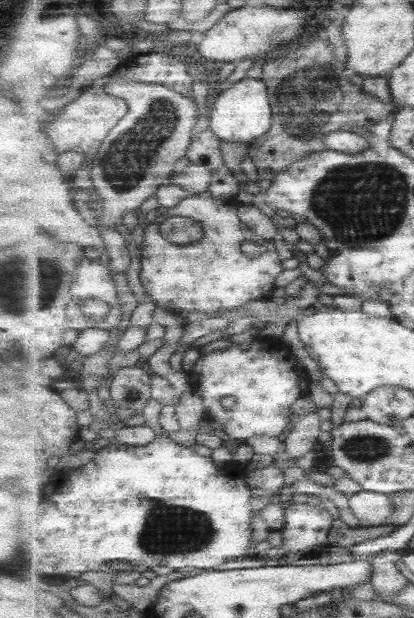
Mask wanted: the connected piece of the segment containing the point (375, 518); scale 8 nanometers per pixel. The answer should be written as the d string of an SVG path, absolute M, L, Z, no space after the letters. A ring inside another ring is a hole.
M362 491L350 497L350 509L361 519L362 527L387 525L387 519L393 515L395 505L392 497L385 493Z

